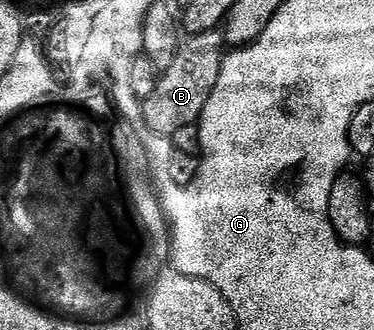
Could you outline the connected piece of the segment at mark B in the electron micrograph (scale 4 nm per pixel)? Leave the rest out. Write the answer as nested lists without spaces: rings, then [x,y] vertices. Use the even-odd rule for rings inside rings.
[[[222,32],[202,33],[196,37],[188,36],[176,51],[173,63],[162,70],[157,91],[142,102],[145,123],[155,133],[156,138],[171,139],[181,127],[196,124],[203,116],[217,81],[221,75],[221,67],[225,56],[225,37]]]

